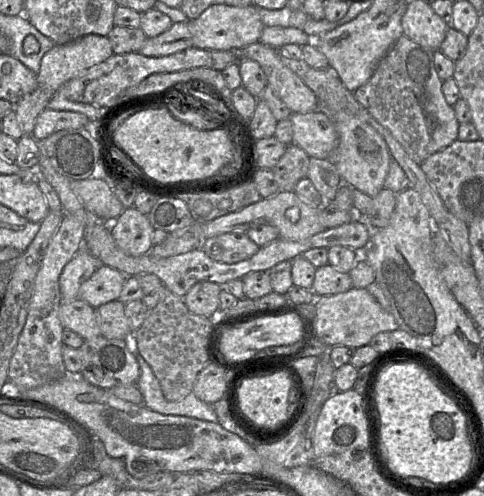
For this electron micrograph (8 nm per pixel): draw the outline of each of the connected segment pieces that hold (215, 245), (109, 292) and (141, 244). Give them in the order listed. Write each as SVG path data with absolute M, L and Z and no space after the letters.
M232 231L205 239L202 249L215 261L232 264L252 257L260 247L245 231Z
M100 264L92 276L80 286L78 298L96 309L119 298L126 278L119 270Z
M134 206L125 208L110 225L110 232L116 244L132 256L150 253L154 230L148 216Z

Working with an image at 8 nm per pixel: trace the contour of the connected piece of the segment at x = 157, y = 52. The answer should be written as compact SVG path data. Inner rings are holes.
M177 22L162 34L147 38L138 52L145 56L167 56L192 46L193 39L188 23Z

